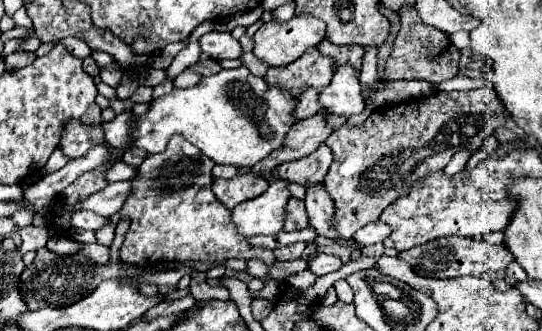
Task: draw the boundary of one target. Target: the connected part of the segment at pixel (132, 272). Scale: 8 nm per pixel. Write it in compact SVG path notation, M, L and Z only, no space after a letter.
M122 218L116 224L116 238L112 242L112 256L106 264L96 264L84 254L72 254L72 256L60 256L50 252L48 248L40 248L36 254L36 260L26 266L22 278L20 278L20 294L24 294L24 300L28 302L28 310L38 310L44 306L68 306L72 302L78 302L80 298L86 298L96 290L96 286L110 278L140 278L142 268L128 266L120 258L120 246L124 242L124 236L128 232L128 220Z

